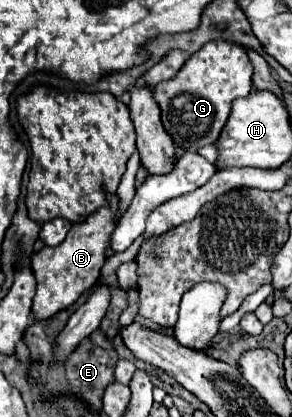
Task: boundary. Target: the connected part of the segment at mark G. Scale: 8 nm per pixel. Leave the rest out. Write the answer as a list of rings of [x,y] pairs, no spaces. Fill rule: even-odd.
[[[217,39],[193,53],[173,79],[155,85],[155,101],[161,107],[161,121],[175,147],[197,153],[199,147],[215,143],[227,123],[233,99],[251,93],[251,75],[253,67],[245,47]]]

